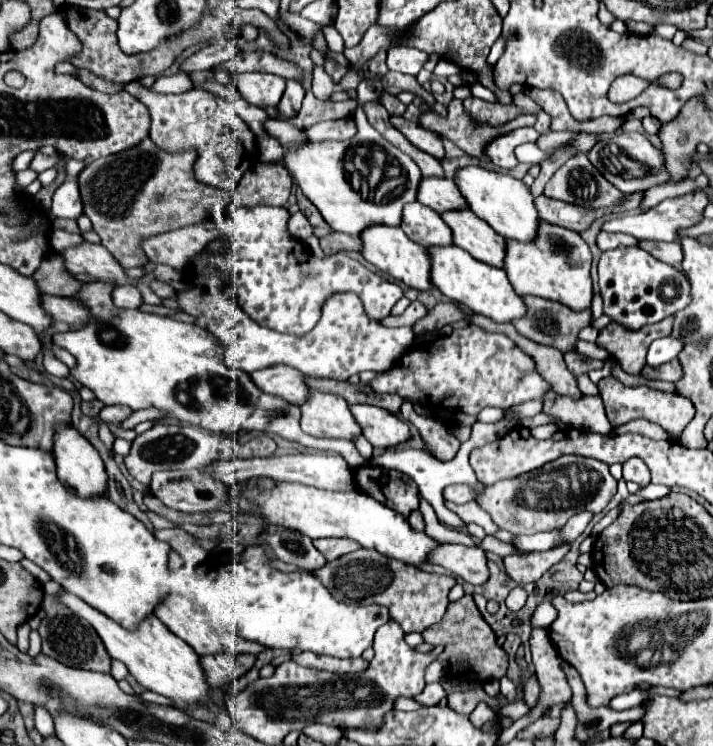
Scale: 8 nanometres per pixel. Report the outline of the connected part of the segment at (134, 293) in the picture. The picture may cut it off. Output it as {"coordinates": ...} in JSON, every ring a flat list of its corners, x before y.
{"coordinates":[[122,285,122,287,114,287,112,301,118,309,136,309,140,307,142,297,134,285]]}

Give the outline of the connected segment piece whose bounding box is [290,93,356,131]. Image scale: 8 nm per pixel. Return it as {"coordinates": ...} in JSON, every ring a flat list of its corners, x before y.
{"coordinates":[[306,93,304,103,300,113,290,119,292,125,296,125,298,129,308,129,320,121,328,121,328,119,342,119,342,117,352,117,356,109,356,103,350,101,342,101,342,103,334,103,334,101,318,101,312,93]]}

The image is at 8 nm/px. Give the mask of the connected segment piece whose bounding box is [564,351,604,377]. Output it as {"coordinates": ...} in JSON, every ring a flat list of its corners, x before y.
{"coordinates":[[570,351,570,353,564,353,564,361,570,369,572,375,582,375,582,373,588,373,592,369,600,369,604,365,604,361,594,361,594,359,588,359,584,355,580,355,578,351]]}

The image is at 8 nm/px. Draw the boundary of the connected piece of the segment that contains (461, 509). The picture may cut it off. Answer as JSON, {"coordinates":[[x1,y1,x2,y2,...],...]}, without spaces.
{"coordinates":[[446,503,446,507,450,511,454,511,464,523,478,523,480,527,484,527,486,535,494,535,498,533,500,529,494,527,494,521,490,519,490,515,486,515,486,511,482,511,482,507,478,505,454,505,454,503]]}

